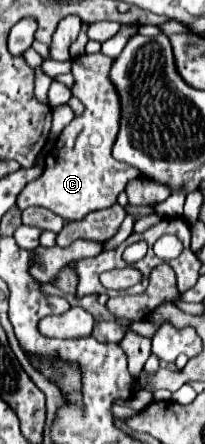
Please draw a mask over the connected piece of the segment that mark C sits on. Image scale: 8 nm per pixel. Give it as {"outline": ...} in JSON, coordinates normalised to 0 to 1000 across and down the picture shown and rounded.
{"outline":[[[410,119],[351,137],[351,169],[371,178],[351,214],[400,227],[410,255],[390,264],[361,264],[312,286],[273,318],[273,331],[224,354],[215,390],[176,408],[137,412],[107,439],[88,439],[78,462],[107,475],[137,466],[215,466],[293,484],[312,498],[380,498],[449,475],[546,466],[615,417],[693,399],[663,376],[585,367],[546,354],[546,327],[585,286],[576,209],[537,187],[546,142],[546,128],[517,128],[498,119]]]}

